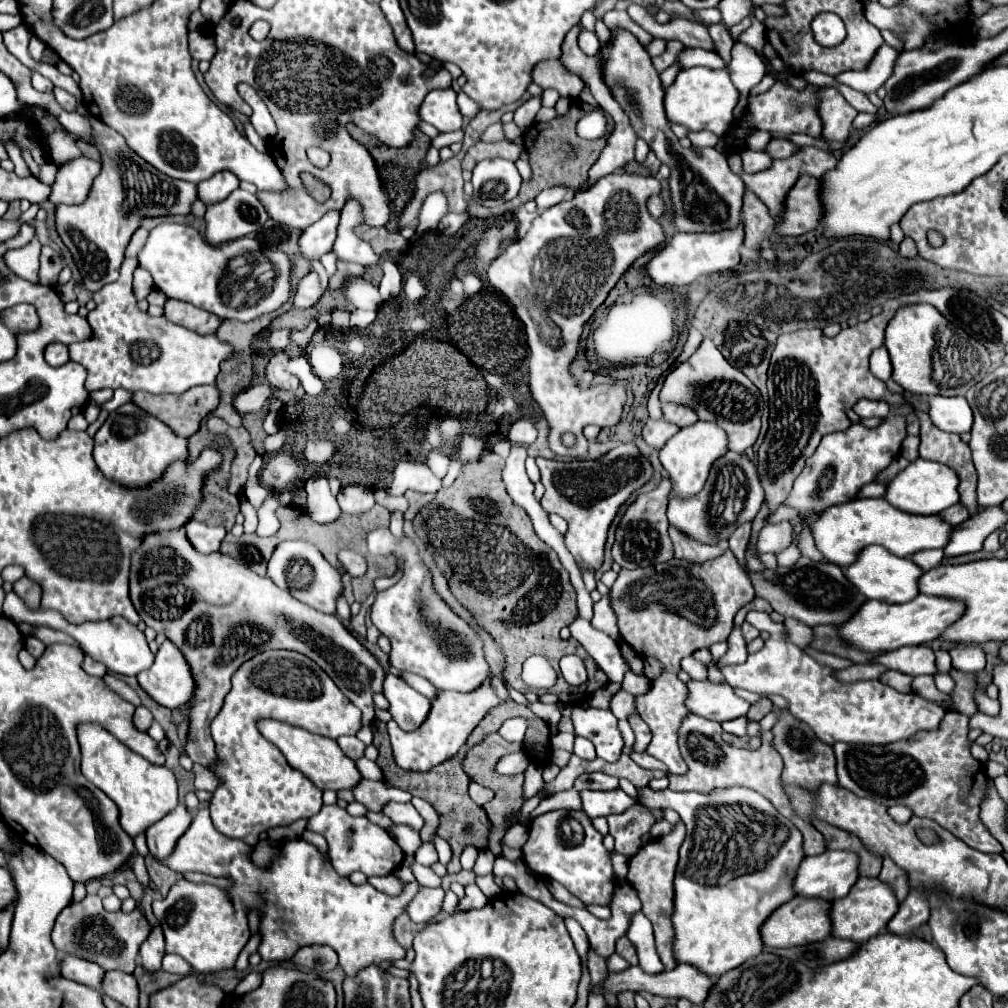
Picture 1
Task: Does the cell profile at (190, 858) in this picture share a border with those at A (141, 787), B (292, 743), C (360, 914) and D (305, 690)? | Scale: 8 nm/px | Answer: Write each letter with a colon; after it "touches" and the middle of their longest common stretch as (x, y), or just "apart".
A: apart
B: apart
C: touches (233, 859)
D: touches (223, 833)

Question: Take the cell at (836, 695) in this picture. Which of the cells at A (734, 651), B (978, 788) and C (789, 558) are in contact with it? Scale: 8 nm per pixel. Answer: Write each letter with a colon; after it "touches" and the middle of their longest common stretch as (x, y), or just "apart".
A: touches (735, 664)
B: touches (891, 741)
C: apart

